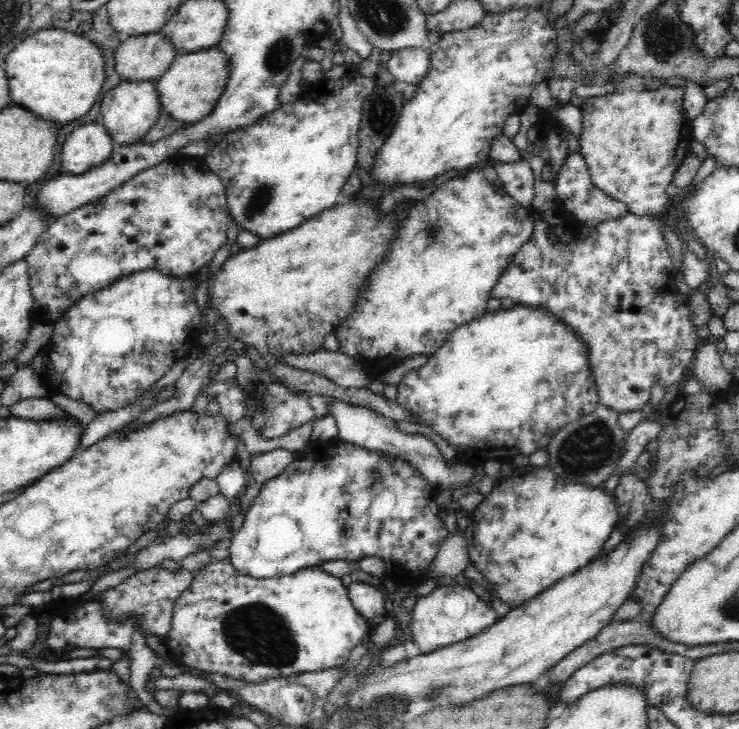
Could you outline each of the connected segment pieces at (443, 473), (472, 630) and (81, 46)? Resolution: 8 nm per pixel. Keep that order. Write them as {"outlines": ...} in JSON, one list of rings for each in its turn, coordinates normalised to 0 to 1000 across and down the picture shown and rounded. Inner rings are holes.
{"outlines":[[[[447,543],[447,551],[441,554],[444,569],[449,569],[456,582],[456,591],[461,604],[468,604],[491,612],[503,620],[521,620],[526,626],[545,628],[549,634],[559,636],[579,663],[593,671],[616,672],[632,667],[632,663],[641,653],[641,642],[633,636],[624,636],[624,632],[606,635],[595,621],[590,609],[578,604],[571,597],[553,597],[544,593],[537,580],[520,569],[509,567],[494,557],[479,557],[464,549]]],[[[590,804],[581,815],[564,820],[556,848],[558,879],[566,885],[568,896],[582,897],[589,892],[633,878],[662,863],[674,850],[664,824],[655,824],[633,804]]],[[[51,41],[30,55],[8,77],[15,140],[41,155],[85,173],[129,151],[143,110],[142,85],[134,66],[115,49],[93,41]]]]}

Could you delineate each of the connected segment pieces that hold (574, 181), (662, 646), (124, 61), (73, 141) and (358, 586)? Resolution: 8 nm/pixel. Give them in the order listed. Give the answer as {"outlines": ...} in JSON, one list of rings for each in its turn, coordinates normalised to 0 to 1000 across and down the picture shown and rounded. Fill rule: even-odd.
{"outlines":[[[[785,209],[771,210],[766,214],[766,221],[751,239],[748,250],[752,261],[752,276],[763,291],[769,291],[774,299],[779,299],[781,307],[790,305],[796,310],[804,310],[804,305],[823,305],[825,300],[838,300],[844,295],[853,295],[850,283],[842,277],[831,276],[831,272],[821,269],[816,261],[804,255],[793,224]]],[[[861,848],[858,850],[836,852],[829,850],[823,859],[819,859],[804,875],[794,878],[788,886],[775,892],[771,897],[767,897],[750,916],[750,926],[746,930],[746,937],[769,934],[771,925],[778,919],[782,919],[786,914],[801,908],[805,903],[809,903],[819,894],[825,894],[832,889],[853,885],[853,881],[859,881],[861,885],[882,885],[885,889],[894,892],[896,894],[909,894],[927,900],[928,903],[949,904],[955,901],[955,897],[974,897],[977,894],[977,882],[963,883],[963,886],[928,886],[923,882],[909,882],[896,877],[893,871],[885,871],[880,857],[874,857],[874,850],[870,848]]],[[[218,41],[200,47],[180,47],[166,51],[164,62],[156,69],[156,95],[165,108],[176,112],[210,111],[218,106],[241,77],[241,69],[235,67],[229,52]]],[[[134,165],[101,176],[84,200],[84,235],[114,239],[139,226],[153,211],[156,195]]],[[[483,796],[476,797],[470,808],[479,834],[494,849],[503,852],[526,838],[525,826],[516,805]]]]}

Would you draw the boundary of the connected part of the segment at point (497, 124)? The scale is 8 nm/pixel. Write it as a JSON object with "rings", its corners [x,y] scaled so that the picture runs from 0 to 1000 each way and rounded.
{"rings":[[[716,10],[714,12],[696,12],[693,16],[678,15],[677,18],[663,19],[660,15],[654,18],[652,25],[647,33],[641,33],[639,38],[631,41],[614,41],[599,45],[591,59],[582,59],[579,70],[579,80],[582,81],[579,96],[572,111],[563,119],[559,133],[548,139],[541,159],[539,160],[533,178],[528,187],[521,192],[517,203],[506,218],[506,247],[512,247],[512,252],[522,255],[528,252],[555,252],[562,255],[566,250],[574,247],[585,247],[601,236],[609,233],[631,233],[656,222],[667,203],[667,198],[681,185],[682,167],[685,163],[698,154],[698,143],[709,134],[714,134],[723,121],[732,112],[742,112],[746,107],[744,95],[748,88],[746,85],[751,77],[758,71],[754,62],[755,41],[751,40],[747,30],[743,29],[742,22],[725,10]]]}

